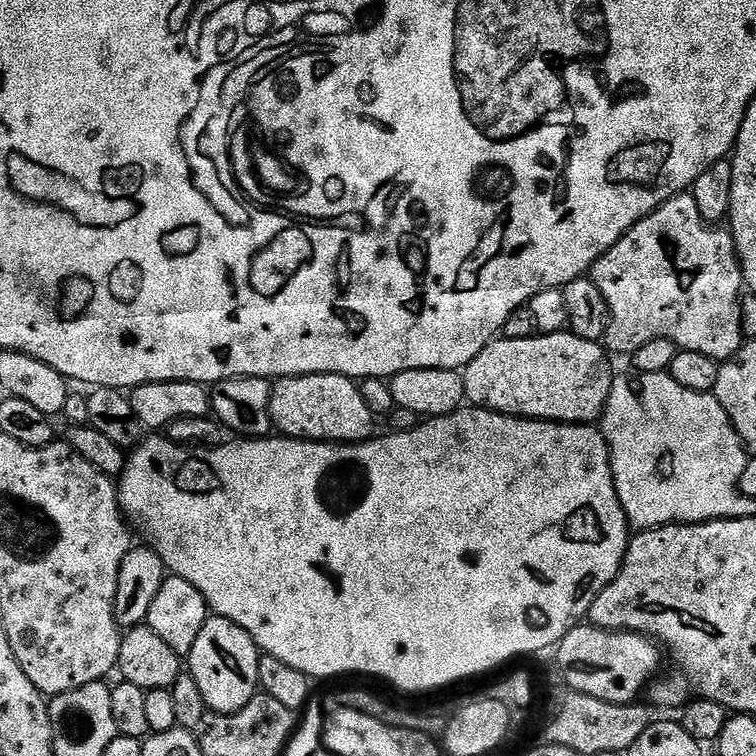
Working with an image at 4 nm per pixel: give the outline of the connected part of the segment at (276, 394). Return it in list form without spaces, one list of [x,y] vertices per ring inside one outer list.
[[[326,374],[281,379],[272,389],[270,410],[275,431],[293,440],[355,444],[373,435],[374,413],[366,406],[366,398],[362,398],[359,383],[350,376]]]

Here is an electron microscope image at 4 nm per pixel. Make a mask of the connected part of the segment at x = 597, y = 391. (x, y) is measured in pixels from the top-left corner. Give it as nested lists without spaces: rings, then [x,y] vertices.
[[[570,330],[546,334],[545,336],[537,334],[521,340],[497,338],[482,350],[482,354],[478,354],[478,358],[474,358],[468,363],[467,368],[463,369],[464,394],[469,405],[477,408],[489,408],[492,412],[501,412],[507,416],[522,416],[530,420],[555,420],[558,424],[592,424],[599,421],[600,417],[603,416],[604,407],[610,398],[614,371],[612,372],[612,364],[608,359],[610,359],[609,353],[597,341],[578,338]]]

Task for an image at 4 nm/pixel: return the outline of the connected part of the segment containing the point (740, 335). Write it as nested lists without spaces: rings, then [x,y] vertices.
[[[690,194],[672,196],[661,208],[639,220],[621,240],[614,242],[614,246],[610,246],[610,250],[606,254],[602,254],[602,258],[598,258],[598,262],[594,262],[590,278],[598,286],[598,290],[602,290],[602,298],[606,298],[610,319],[608,332],[604,335],[603,343],[609,353],[625,352],[625,354],[631,354],[637,352],[639,348],[646,346],[646,342],[651,338],[653,340],[669,340],[676,344],[677,349],[694,354],[706,354],[706,358],[714,358],[718,362],[723,362],[729,360],[734,354],[738,354],[740,347],[746,343],[746,337],[742,330],[742,310],[740,309],[740,301],[746,285],[744,272],[740,269],[740,259],[736,253],[736,243],[727,227],[713,226],[704,221],[702,214],[698,214],[698,202],[694,202],[694,198]]]

